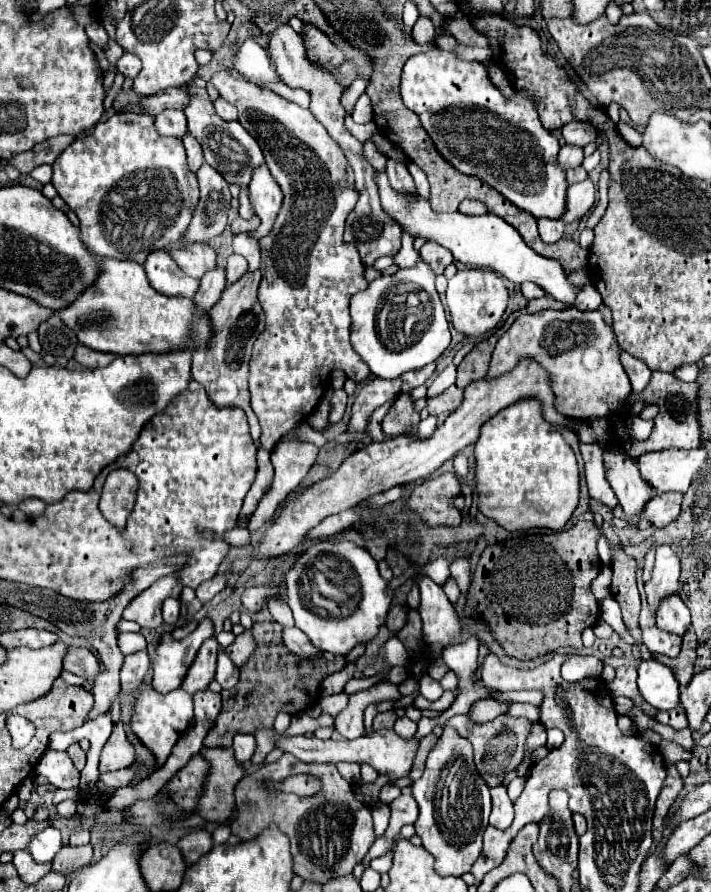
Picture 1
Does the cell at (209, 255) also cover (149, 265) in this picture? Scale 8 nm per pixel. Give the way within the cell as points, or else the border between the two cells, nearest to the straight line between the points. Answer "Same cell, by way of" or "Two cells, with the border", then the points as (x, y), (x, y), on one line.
Two cells, with the border (167, 249), (174, 262), (188, 276), (200, 279)

